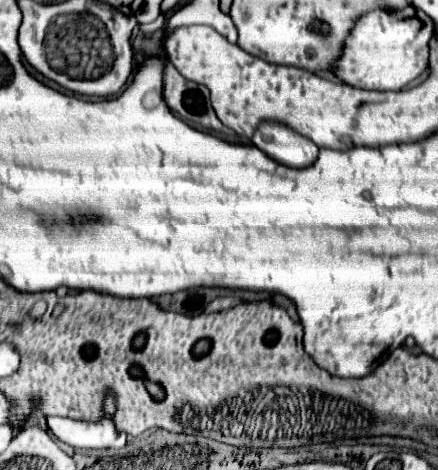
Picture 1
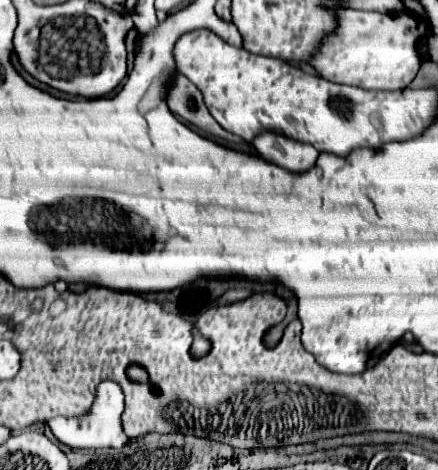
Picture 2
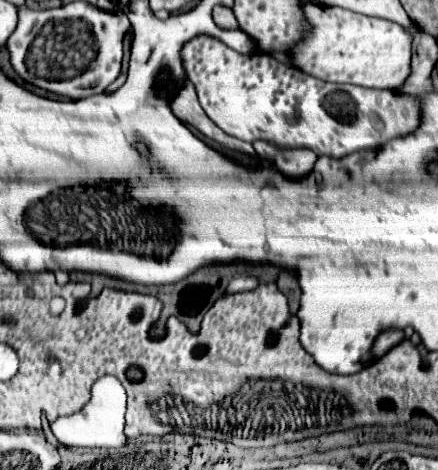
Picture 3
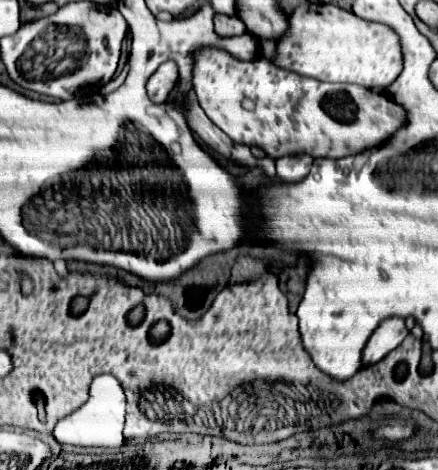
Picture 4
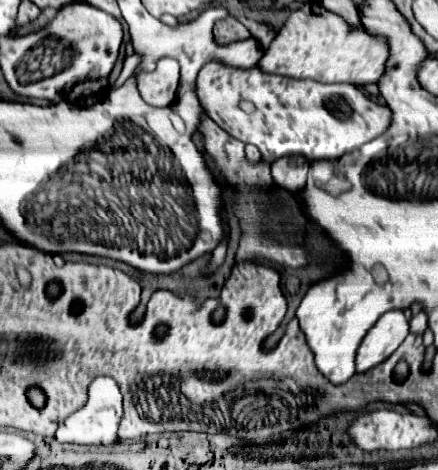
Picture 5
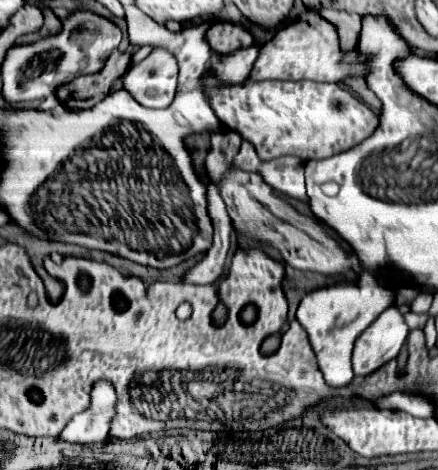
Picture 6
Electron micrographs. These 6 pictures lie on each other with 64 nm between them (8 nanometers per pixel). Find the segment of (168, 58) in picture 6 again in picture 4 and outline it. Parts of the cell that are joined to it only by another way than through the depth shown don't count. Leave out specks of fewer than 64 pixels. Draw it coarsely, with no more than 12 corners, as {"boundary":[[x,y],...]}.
{"boundary":[[164,62],[148,80],[148,96],[166,102],[178,68]]}

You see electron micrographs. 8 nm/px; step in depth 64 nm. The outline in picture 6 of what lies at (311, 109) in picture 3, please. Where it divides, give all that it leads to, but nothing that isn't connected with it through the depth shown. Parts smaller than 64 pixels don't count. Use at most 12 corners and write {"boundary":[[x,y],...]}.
{"boundary":[[202,84],[260,160],[330,158],[380,116],[342,84]]}

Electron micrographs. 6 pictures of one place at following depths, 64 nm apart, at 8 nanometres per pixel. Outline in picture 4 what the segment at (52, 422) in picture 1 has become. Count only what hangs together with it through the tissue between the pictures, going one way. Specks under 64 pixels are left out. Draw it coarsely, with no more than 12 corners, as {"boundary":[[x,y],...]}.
{"boundary":[[96,376],[90,398],[58,420],[60,444],[118,448],[126,396],[114,376]]}

